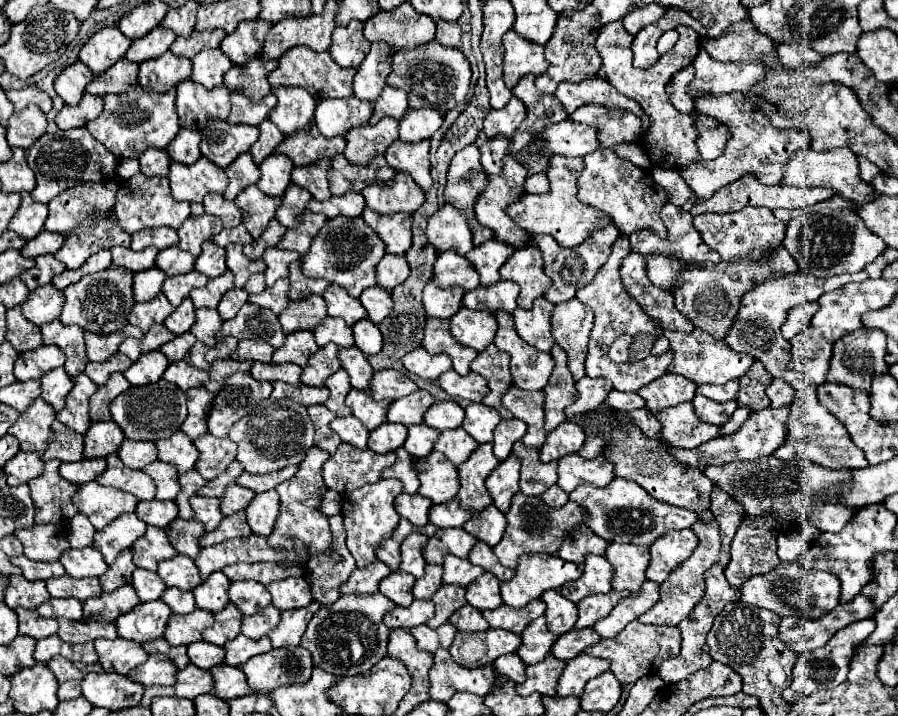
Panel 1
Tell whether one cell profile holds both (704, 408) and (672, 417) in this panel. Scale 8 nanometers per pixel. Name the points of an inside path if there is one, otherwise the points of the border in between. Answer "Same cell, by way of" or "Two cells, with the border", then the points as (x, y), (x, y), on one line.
Two cells, with the border (692, 402), (693, 408), (695, 409), (695, 414), (697, 414), (697, 416), (703, 422), (721, 427)

